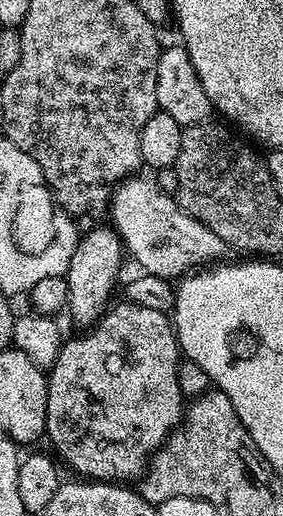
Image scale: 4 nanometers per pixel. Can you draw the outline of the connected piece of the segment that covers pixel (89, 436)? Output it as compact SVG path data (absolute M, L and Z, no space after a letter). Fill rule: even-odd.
M125 300L119 301L120 304L111 305L109 309L107 309L106 313L102 315L101 318L98 319L97 322L94 323L93 326L89 327L85 332L82 332L82 335L79 338L70 338L67 337L65 339L64 345L60 348L60 352L58 353L58 358L54 361L53 366L49 367L48 370L48 381L46 383L46 432L45 437L47 439L50 438L50 442L52 445L58 449L57 457L61 459L63 463L67 462L68 465L71 466L72 469L75 470L75 475L81 476L86 480L97 480L100 482L113 482L115 484L134 484L141 479L142 475L146 473L149 465L151 456L153 456L162 445L165 444L167 438L170 437L171 434L174 433L175 430L178 429L179 426L182 425L182 419L184 417L184 401L182 402L182 382L178 379L178 358L180 362L180 351L178 348L178 335L174 332L174 324L173 321L168 317L168 314L164 311L156 311L153 308L144 308L144 304L136 304L135 302L127 302Z

